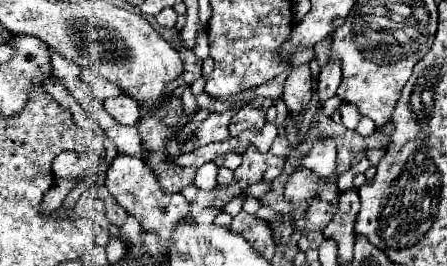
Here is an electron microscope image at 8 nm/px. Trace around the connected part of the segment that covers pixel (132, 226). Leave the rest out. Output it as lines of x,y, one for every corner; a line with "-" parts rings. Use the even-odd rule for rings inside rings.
127,215
125,223
121,225
121,237
123,237
123,241
125,241
125,243
129,243
129,245
139,245
139,247
141,247
139,231
141,231
139,221
137,221
133,215

